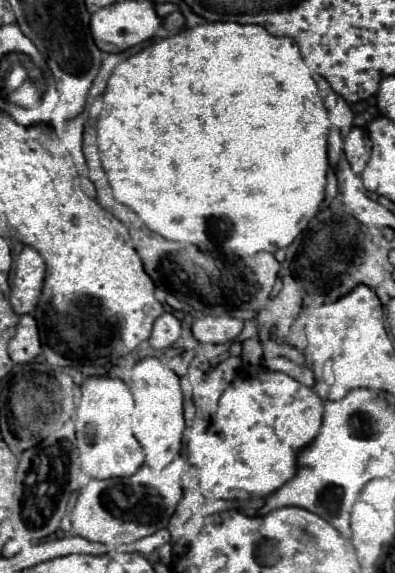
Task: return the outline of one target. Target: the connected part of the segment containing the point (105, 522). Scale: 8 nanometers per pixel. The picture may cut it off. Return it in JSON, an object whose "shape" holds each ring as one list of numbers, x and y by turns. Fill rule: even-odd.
{"shape":[[175,458,161,472,149,470,149,466,139,466,135,474,125,478,91,478,81,490,81,496,71,512,73,534,83,536,93,542,103,542,109,548,117,548,127,542,141,540,169,526,179,502,183,500,183,458]]}

